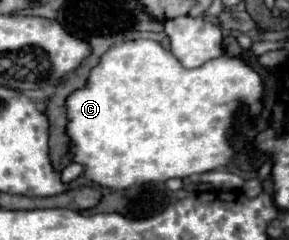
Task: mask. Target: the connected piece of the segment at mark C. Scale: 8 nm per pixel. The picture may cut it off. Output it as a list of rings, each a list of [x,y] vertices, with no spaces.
[[[134,39],[134,41],[126,41],[126,43],[120,43],[120,45],[112,45],[102,57],[100,57],[100,63],[96,67],[92,67],[86,83],[82,89],[76,89],[74,93],[70,93],[66,97],[66,135],[70,139],[70,155],[72,155],[72,161],[74,163],[80,163],[84,167],[84,177],[94,181],[96,185],[100,187],[108,187],[108,189],[114,189],[114,191],[122,191],[122,189],[128,189],[132,185],[144,185],[144,183],[158,183],[158,181],[168,181],[172,177],[190,177],[190,175],[200,175],[200,173],[206,173],[206,171],[212,171],[212,169],[218,169],[222,165],[226,165],[234,151],[230,147],[230,129],[234,127],[234,117],[236,117],[236,109],[246,105],[252,113],[258,113],[262,109],[262,91],[264,91],[264,85],[262,85],[262,79],[260,75],[250,67],[246,65],[242,59],[236,59],[236,57],[218,57],[218,59],[212,59],[208,61],[206,65],[202,67],[196,67],[196,69],[182,69],[182,65],[178,65],[178,59],[168,51],[164,49],[158,41],[152,41],[152,39]]]

